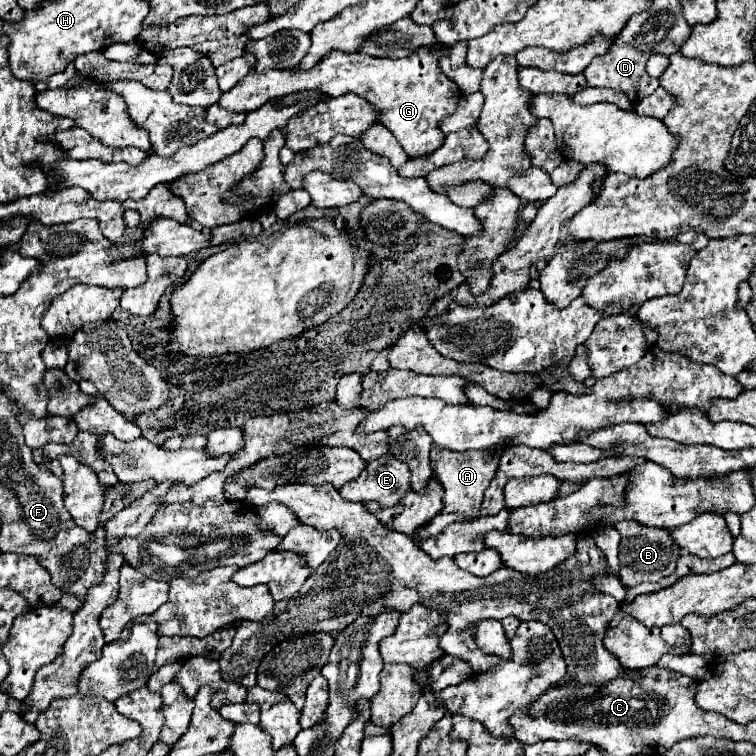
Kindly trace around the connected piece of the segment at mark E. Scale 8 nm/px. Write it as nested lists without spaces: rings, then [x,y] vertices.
[[[392,452],[372,460],[356,480],[340,488],[344,500],[362,504],[376,500],[382,506],[398,504],[406,492],[410,492],[410,468],[406,462],[394,458]]]

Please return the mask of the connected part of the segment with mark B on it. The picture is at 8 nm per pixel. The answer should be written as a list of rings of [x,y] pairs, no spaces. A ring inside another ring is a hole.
[[[622,520],[614,526],[620,536],[620,580],[624,586],[636,586],[640,582],[658,582],[660,578],[668,576],[676,568],[676,560],[680,556],[680,548],[672,540],[670,532],[664,528],[648,528],[636,524],[634,520]]]

